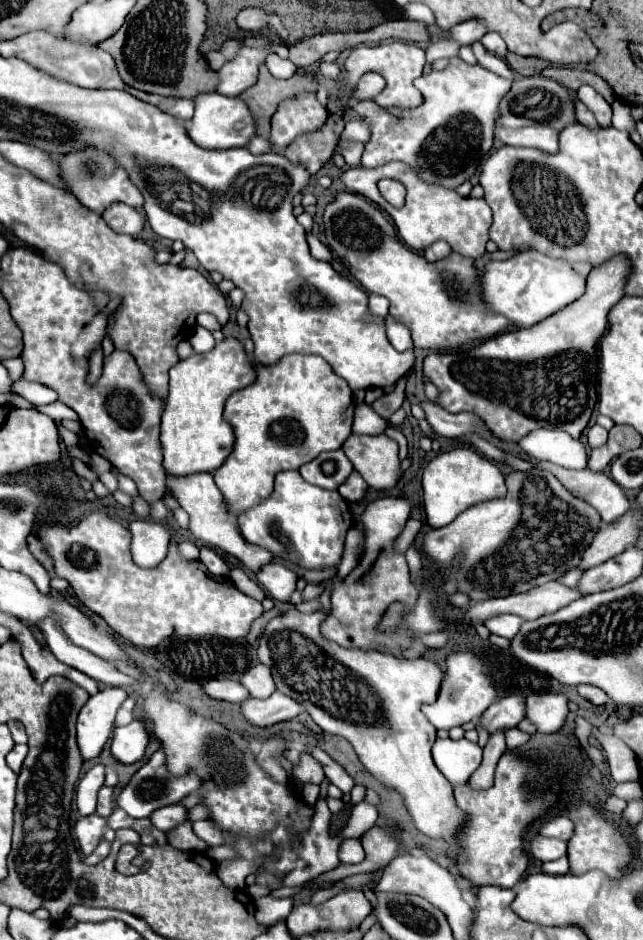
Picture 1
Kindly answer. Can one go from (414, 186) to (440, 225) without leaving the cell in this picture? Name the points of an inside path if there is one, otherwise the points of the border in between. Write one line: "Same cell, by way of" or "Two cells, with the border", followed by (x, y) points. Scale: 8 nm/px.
Same cell, by way of (426, 205)

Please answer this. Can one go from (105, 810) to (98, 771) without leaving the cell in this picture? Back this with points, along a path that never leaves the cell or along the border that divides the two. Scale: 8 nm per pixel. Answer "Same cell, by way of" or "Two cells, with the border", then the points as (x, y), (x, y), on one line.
Two cells, with the border (96, 813), (96, 807), (98, 804), (98, 793), (99, 790), (104, 786)

